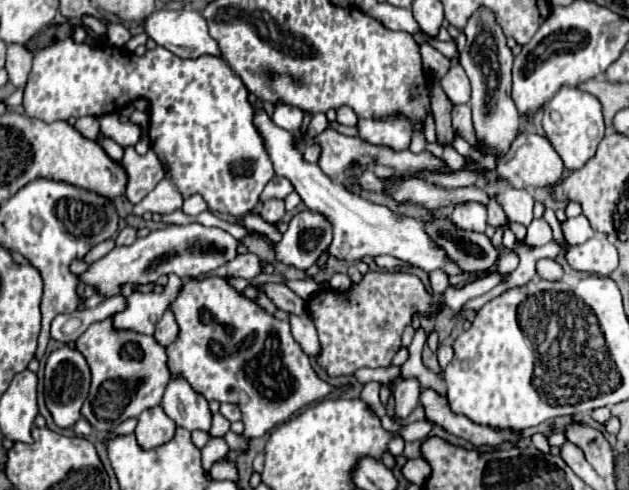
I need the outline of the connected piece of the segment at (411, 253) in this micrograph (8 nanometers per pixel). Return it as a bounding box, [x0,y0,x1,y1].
[247,93,461,277]

